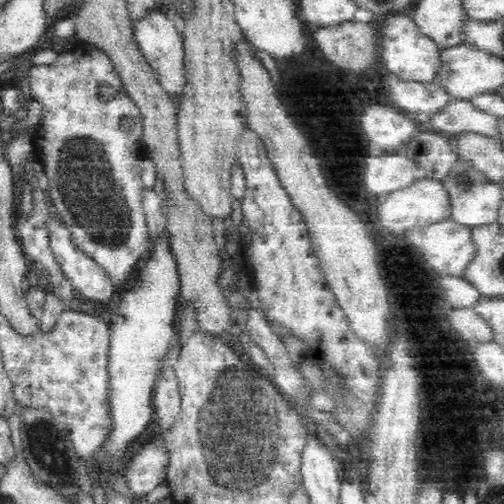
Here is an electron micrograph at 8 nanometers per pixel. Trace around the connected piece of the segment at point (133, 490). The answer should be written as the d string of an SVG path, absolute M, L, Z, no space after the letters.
M156 438L151 443L147 443L132 460L123 462L117 470L118 475L122 475L124 486L132 496L140 497L151 492L159 483L165 482L164 470L167 464L166 453L162 449L162 438Z

